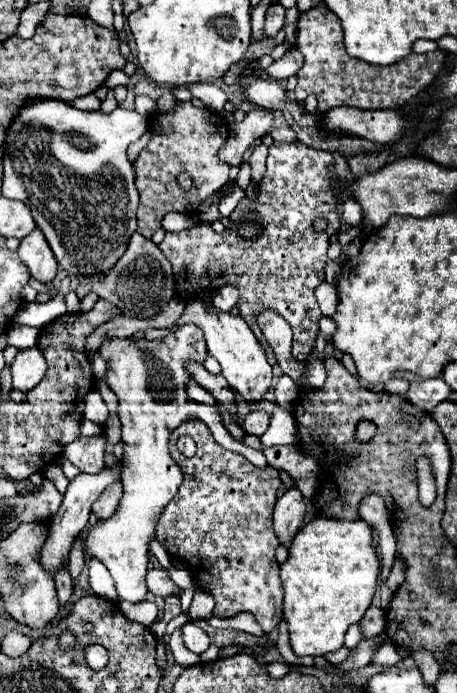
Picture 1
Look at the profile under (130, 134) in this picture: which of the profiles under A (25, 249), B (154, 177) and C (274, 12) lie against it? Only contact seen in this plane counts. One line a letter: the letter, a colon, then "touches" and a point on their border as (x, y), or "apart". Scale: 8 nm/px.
A: touches (48, 244)
B: touches (139, 196)
C: apart

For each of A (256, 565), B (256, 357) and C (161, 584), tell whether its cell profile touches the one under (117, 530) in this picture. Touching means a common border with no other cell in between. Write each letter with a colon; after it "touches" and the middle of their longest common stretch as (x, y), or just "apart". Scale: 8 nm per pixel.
A: touches (179, 466)
B: touches (201, 331)
C: touches (145, 581)

